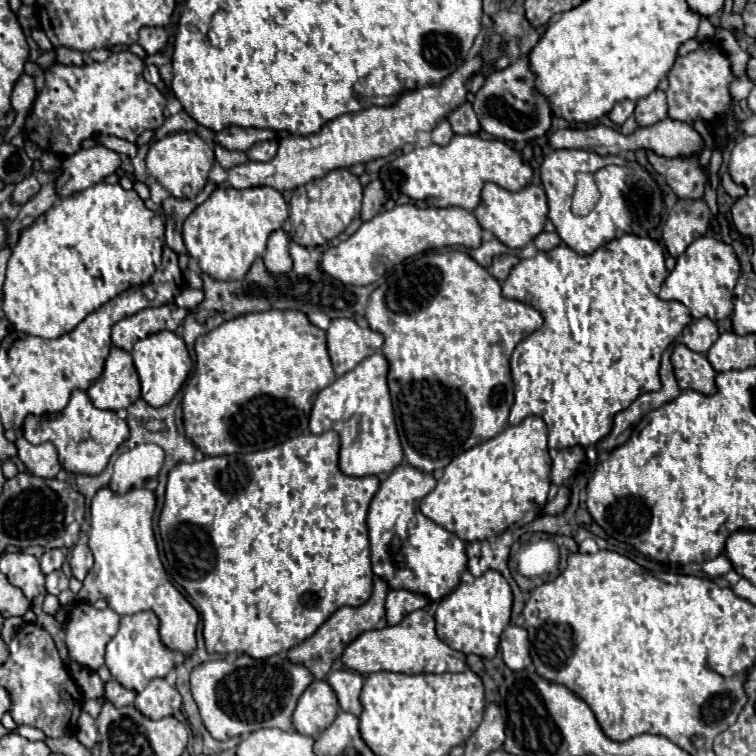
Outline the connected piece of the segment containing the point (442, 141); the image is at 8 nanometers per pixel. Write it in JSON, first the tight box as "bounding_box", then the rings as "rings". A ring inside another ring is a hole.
{"bounding_box":[432,121,454,145],"rings":[[[442,121],[442,123],[432,131],[432,141],[434,141],[436,145],[446,145],[452,137],[454,137],[454,131],[452,131],[452,127],[450,127],[448,121]]]}

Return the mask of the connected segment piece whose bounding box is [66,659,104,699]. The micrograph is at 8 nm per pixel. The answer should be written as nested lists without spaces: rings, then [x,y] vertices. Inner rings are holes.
[[[68,659],[66,665],[68,665],[68,671],[74,677],[74,681],[80,685],[86,699],[104,697],[104,683],[102,683],[102,679],[98,677],[96,671],[90,671],[88,667],[82,667],[72,659]]]

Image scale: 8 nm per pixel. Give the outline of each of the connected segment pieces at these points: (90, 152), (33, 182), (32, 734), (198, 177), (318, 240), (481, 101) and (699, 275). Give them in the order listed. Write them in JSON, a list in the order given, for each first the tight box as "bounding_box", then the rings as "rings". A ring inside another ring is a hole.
[{"bounding_box":[56,145,120,197],"rings":[[[104,145],[80,149],[78,153],[62,161],[64,175],[56,179],[56,189],[60,197],[68,197],[76,191],[84,191],[90,185],[104,181],[118,167],[120,167],[120,155]]]},{"bounding_box":[12,175,40,203],"rings":[[[30,175],[30,177],[22,179],[22,181],[14,187],[12,199],[14,199],[14,203],[26,203],[28,199],[32,199],[32,197],[38,193],[38,189],[40,189],[38,179],[36,179],[34,175]]]},{"bounding_box":[14,725,46,741],"rings":[[[21,725],[17,727],[14,732],[30,741],[44,741],[46,739],[45,734],[41,730],[31,726]]]},{"bounding_box":[146,133,214,199],"rings":[[[174,133],[160,141],[156,141],[146,155],[146,169],[148,173],[174,197],[178,199],[192,199],[198,191],[206,185],[208,173],[214,165],[214,149],[200,139],[196,133]]]},{"bounding_box":[290,169,362,247],"rings":[[[334,169],[326,177],[310,181],[294,191],[290,199],[290,241],[302,247],[320,247],[340,235],[354,217],[360,215],[362,185],[348,169]]]},{"bounding_box":[474,55,552,143],"rings":[[[522,55],[516,63],[502,71],[494,71],[486,77],[486,83],[474,97],[474,111],[482,129],[508,143],[524,143],[546,135],[552,125],[552,109],[548,99],[536,89],[536,77],[530,71],[528,55]]]},{"bounding_box":[658,235,740,321],"rings":[[[704,235],[692,241],[692,245],[676,259],[676,267],[664,279],[658,297],[666,301],[674,299],[684,303],[694,319],[708,317],[712,321],[720,321],[732,315],[732,289],[738,277],[740,277],[740,261],[732,245],[718,241],[712,235]]]}]

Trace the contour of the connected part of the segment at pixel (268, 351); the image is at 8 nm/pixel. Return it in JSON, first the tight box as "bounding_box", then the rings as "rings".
{"bounding_box":[182,309,336,457],"rings":[[[270,309],[266,313],[230,319],[196,339],[196,369],[186,381],[182,399],[184,435],[206,457],[270,449],[272,445],[308,433],[312,397],[334,379],[336,375],[326,349],[326,333],[314,327],[304,313]]]}

